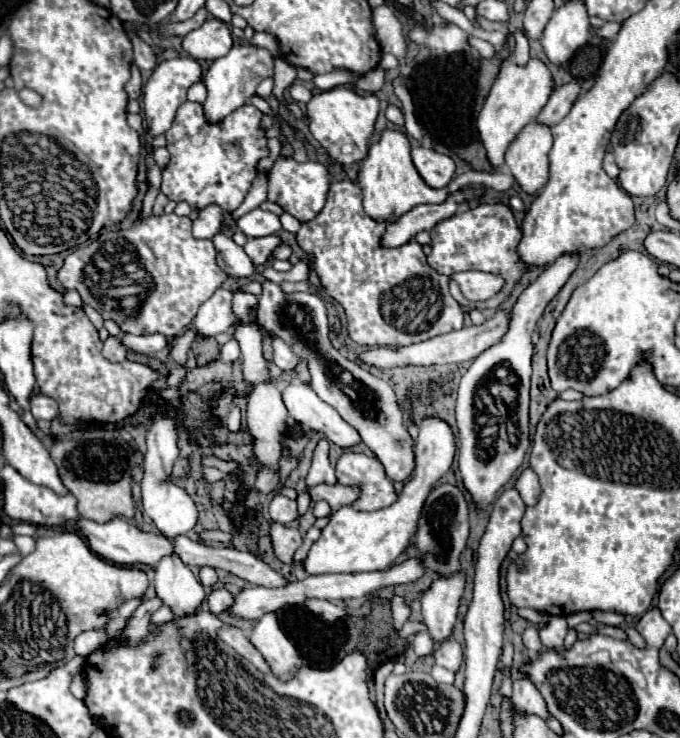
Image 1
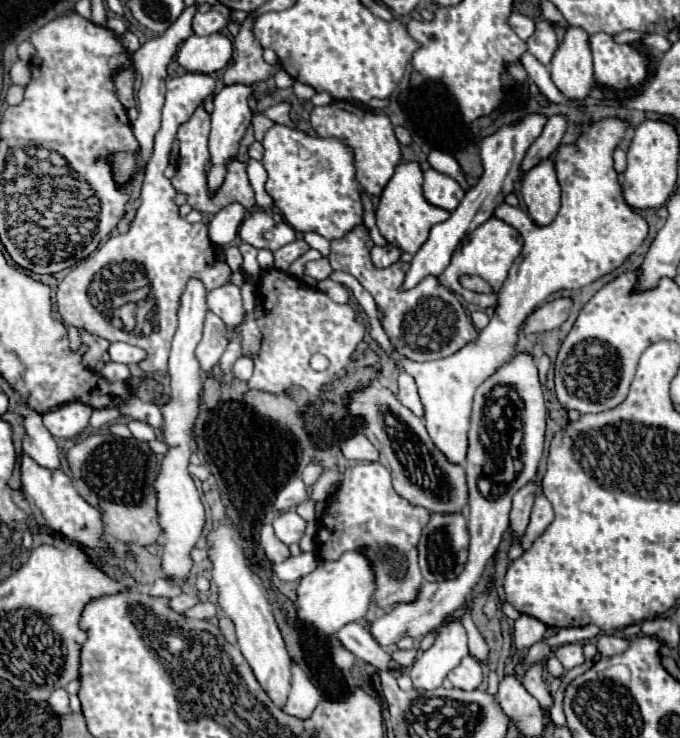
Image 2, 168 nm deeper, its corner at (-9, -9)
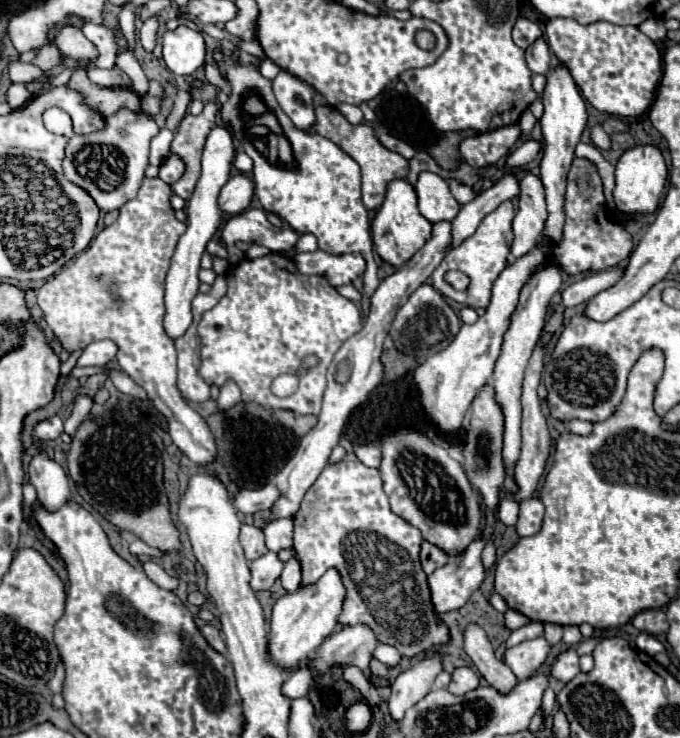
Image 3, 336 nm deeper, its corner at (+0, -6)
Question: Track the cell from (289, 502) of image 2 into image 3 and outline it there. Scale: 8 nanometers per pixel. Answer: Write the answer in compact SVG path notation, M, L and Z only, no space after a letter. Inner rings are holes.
M265 484L265 488L259 490L245 490L237 492L233 498L233 504L245 512L245 514L255 514L259 510L271 510L273 504L279 500L279 490L275 484Z

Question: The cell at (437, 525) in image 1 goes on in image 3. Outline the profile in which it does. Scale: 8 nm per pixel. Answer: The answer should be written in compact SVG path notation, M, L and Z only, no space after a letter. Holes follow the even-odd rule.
M425 540L425 542L421 544L421 554L419 554L419 558L421 558L421 566L423 566L425 574L433 574L437 568L445 566L451 556L449 556L447 552L443 552L441 548L437 548L435 544L429 544L429 542Z

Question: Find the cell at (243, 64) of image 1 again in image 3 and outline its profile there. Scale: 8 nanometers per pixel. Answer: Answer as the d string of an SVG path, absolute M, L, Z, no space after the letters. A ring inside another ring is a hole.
M217 124L207 136L207 142L203 148L203 158L201 158L201 176L197 180L193 196L187 202L187 232L177 242L175 256L171 260L171 268L169 268L167 280L165 280L163 326L171 340L181 338L193 322L191 302L199 294L199 270L201 270L199 262L201 262L201 254L203 254L207 242L213 238L213 234L217 232L217 228L223 222L223 212L217 206L217 196L219 196L221 186L229 180L233 158L235 158L235 146L233 146L231 130L225 124Z

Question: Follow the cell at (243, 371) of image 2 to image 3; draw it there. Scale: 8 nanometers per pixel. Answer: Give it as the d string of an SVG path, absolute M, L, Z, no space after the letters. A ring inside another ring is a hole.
M227 380L219 390L219 398L217 398L219 410L227 410L227 408L235 406L237 402L241 402L241 390L237 388L237 384L233 380Z

